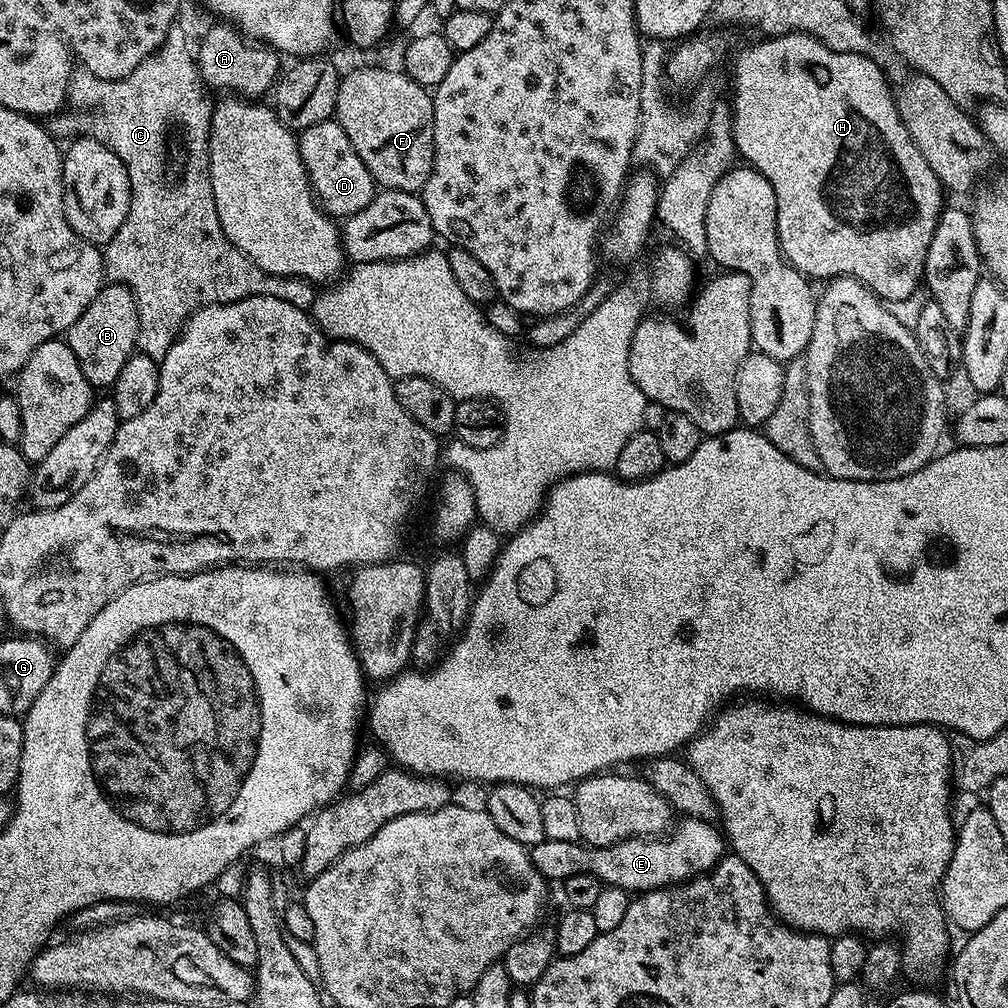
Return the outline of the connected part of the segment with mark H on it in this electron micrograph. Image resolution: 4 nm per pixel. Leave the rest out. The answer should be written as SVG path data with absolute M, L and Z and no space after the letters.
M788 32L784 36L769 36L757 41L757 44L742 49L732 64L732 88L736 91L730 103L732 141L736 144L737 153L741 157L744 155L748 159L745 161L762 173L770 186L774 186L778 202L778 238L785 260L813 281L827 282L837 276L852 276L885 302L909 300L921 287L926 252L930 250L930 238L934 238L938 218L945 207L946 192L934 170L926 166L926 158L922 158L918 146L914 146L914 138L910 138L910 130L906 130L898 114L893 85L888 85L883 70L870 57L855 50L832 52L821 40L815 40L805 32Z

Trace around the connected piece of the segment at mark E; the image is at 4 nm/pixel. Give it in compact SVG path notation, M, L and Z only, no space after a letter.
M691 818L681 819L671 831L659 838L624 840L609 848L590 848L580 842L553 840L543 840L530 848L532 864L549 882L562 882L574 874L589 872L605 886L624 888L629 894L649 892L693 880L703 872L709 872L725 854L726 840L721 829L707 820Z

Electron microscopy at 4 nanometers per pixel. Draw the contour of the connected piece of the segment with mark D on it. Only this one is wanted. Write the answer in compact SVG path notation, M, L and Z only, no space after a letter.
M335 118L303 129L298 139L302 162L308 171L312 190L318 197L320 207L329 216L347 218L358 214L362 206L370 206L378 191L376 179L370 174L370 170L366 170L366 162L358 158L354 146L350 146L350 138L346 138L346 130L342 130Z

